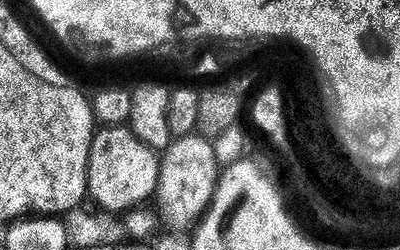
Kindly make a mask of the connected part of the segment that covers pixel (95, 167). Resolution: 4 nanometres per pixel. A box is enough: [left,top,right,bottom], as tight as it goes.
[88,126,160,213]

